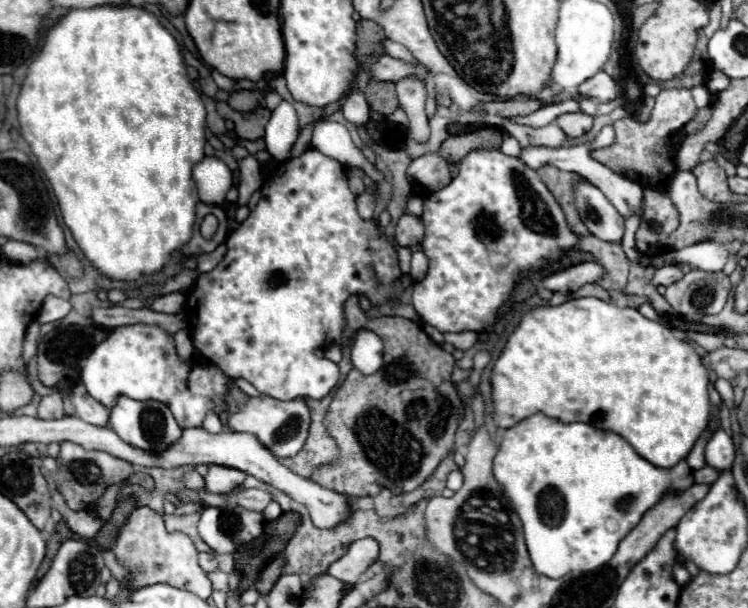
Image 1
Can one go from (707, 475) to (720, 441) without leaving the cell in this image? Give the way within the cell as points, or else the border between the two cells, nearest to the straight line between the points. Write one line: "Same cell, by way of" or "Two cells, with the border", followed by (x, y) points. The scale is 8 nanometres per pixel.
Two cells, with the border (706, 464), (722, 472)

